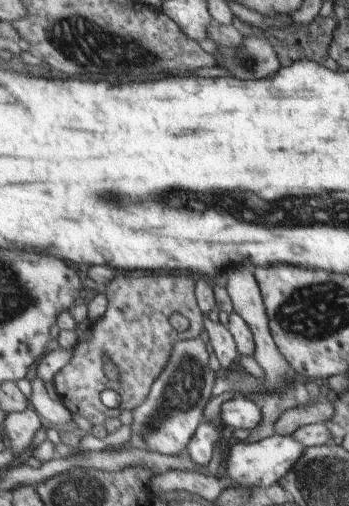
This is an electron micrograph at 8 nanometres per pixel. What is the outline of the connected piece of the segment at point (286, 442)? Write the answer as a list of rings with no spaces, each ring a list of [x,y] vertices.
[[[273,435],[254,443],[240,441],[231,447],[225,471],[221,475],[226,475],[233,481],[233,489],[243,486],[266,488],[287,475],[303,452],[304,447],[292,435]]]

